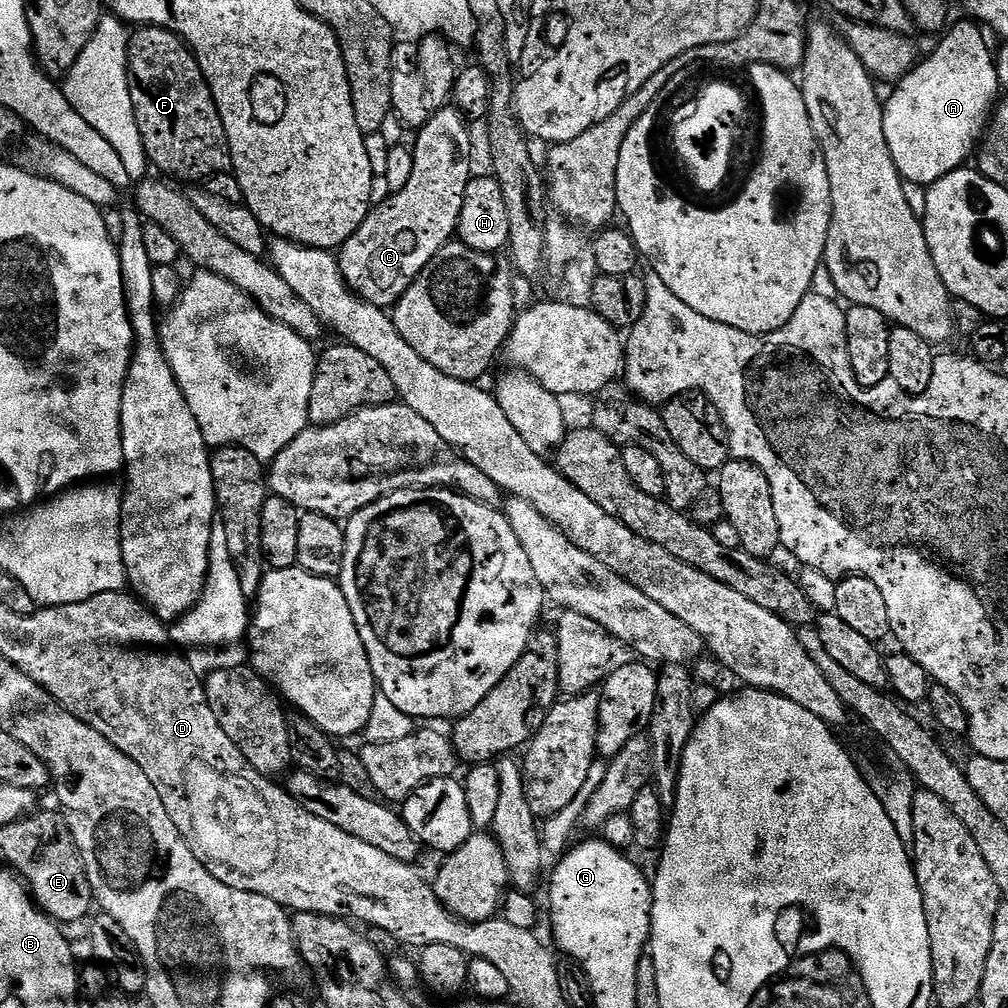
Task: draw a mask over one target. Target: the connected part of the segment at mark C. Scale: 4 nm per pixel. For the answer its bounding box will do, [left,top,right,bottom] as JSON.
[338,106,474,310]

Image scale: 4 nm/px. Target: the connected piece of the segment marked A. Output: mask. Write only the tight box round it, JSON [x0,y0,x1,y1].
[884,18,1002,186]

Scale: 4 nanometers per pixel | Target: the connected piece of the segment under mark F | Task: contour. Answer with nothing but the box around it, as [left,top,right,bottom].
[128,26,232,181]

